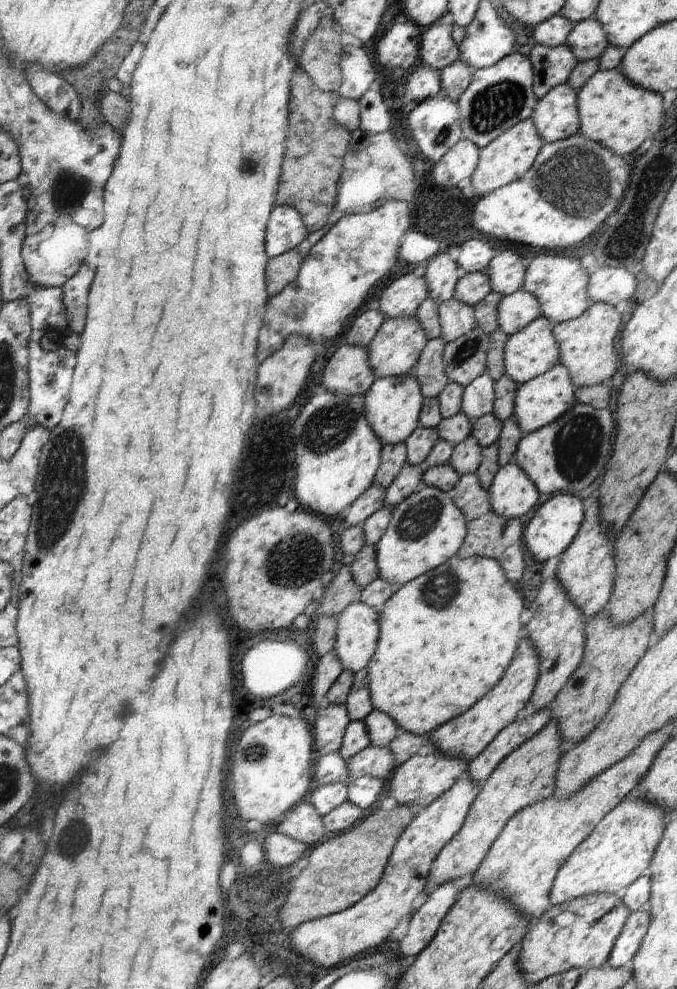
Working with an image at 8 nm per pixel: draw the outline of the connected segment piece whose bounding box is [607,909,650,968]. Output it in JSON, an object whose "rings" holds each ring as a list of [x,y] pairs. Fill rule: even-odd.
{"rings":[[[648,909],[631,912],[619,938],[614,943],[608,957],[608,964],[614,968],[630,966],[631,960],[640,948],[640,943],[650,924]]]}

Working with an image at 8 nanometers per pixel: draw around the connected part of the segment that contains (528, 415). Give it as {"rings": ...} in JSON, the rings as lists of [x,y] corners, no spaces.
{"rings":[[[560,362],[547,370],[544,374],[521,384],[516,391],[513,404],[513,415],[524,434],[544,428],[551,422],[558,420],[576,403],[574,391],[577,389],[571,381],[568,369]]]}

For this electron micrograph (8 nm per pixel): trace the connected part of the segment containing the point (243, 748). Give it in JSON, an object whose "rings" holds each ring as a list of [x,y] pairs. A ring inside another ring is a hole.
{"rings":[[[270,716],[264,722],[250,726],[240,736],[230,766],[232,798],[236,802],[238,816],[247,821],[258,820],[265,826],[276,824],[290,808],[307,801],[315,785],[312,768],[313,749],[312,726],[304,720]]]}

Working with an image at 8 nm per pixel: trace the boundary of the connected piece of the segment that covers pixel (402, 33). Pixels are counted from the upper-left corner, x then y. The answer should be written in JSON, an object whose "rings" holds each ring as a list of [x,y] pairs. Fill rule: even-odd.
{"rings":[[[402,16],[400,20],[402,22],[393,24],[375,45],[378,62],[389,70],[408,70],[419,63],[419,42],[423,28],[407,16]]]}

